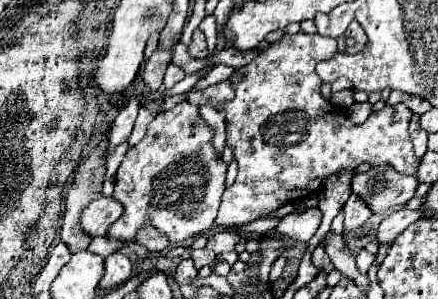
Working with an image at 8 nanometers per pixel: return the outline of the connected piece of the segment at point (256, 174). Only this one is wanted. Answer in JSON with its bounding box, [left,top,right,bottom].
[216,33,420,229]

